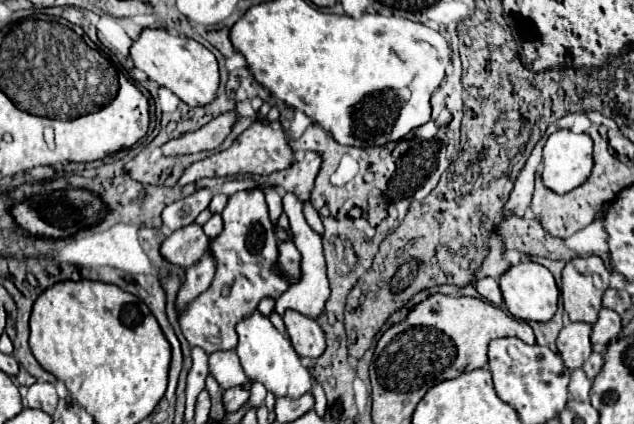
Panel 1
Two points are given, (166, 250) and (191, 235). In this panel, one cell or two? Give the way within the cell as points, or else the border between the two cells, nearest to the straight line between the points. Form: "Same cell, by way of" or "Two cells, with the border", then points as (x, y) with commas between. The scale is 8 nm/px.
Same cell, by way of (178, 242)

